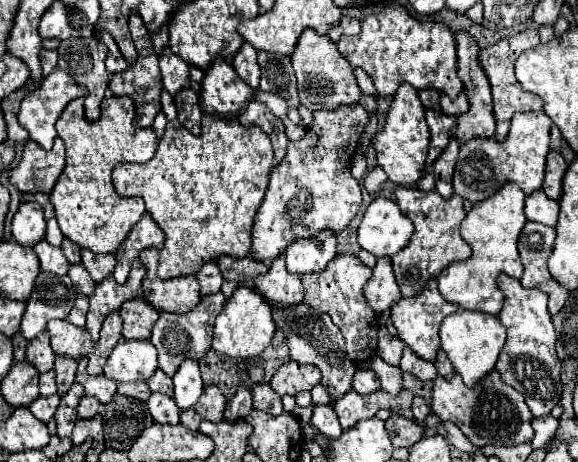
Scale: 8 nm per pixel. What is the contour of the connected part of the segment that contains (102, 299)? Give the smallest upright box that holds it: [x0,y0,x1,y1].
[86,260,144,342]

